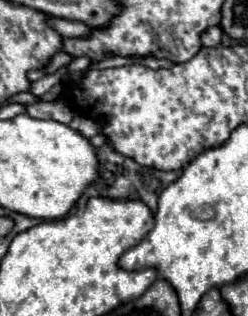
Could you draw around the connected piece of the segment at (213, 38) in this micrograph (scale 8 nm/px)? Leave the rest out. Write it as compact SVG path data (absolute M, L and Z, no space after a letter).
M213 26L213 28L203 32L201 42L203 42L203 46L219 46L221 38L223 38L223 30L219 26Z

